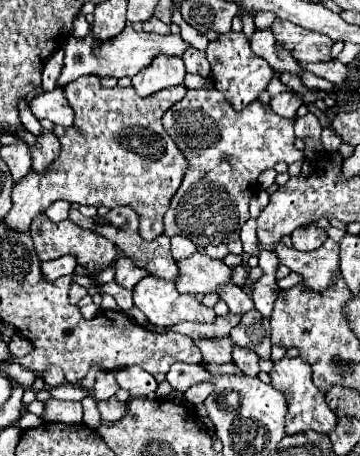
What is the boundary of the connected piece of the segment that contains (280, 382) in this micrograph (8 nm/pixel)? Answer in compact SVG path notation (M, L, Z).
M282 357L274 363L274 369L270 371L272 387L282 391L288 399L288 415L286 415L286 435L298 435L304 431L316 431L316 433L330 433L336 427L336 415L330 411L330 407L324 401L324 395L318 391L318 387L312 383L312 371L306 361L300 357L288 359Z

